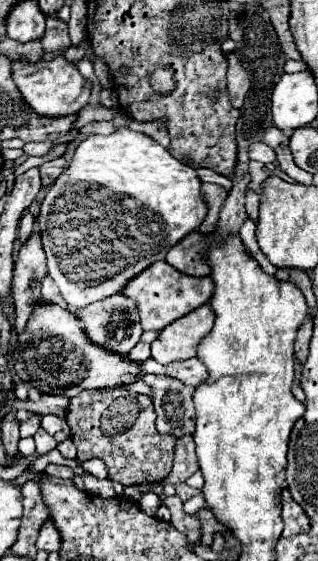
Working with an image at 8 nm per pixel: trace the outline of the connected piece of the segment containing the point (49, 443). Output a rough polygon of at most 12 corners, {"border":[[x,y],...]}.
{"border":[[44,428],[34,434],[36,452],[50,452],[58,444]]}

